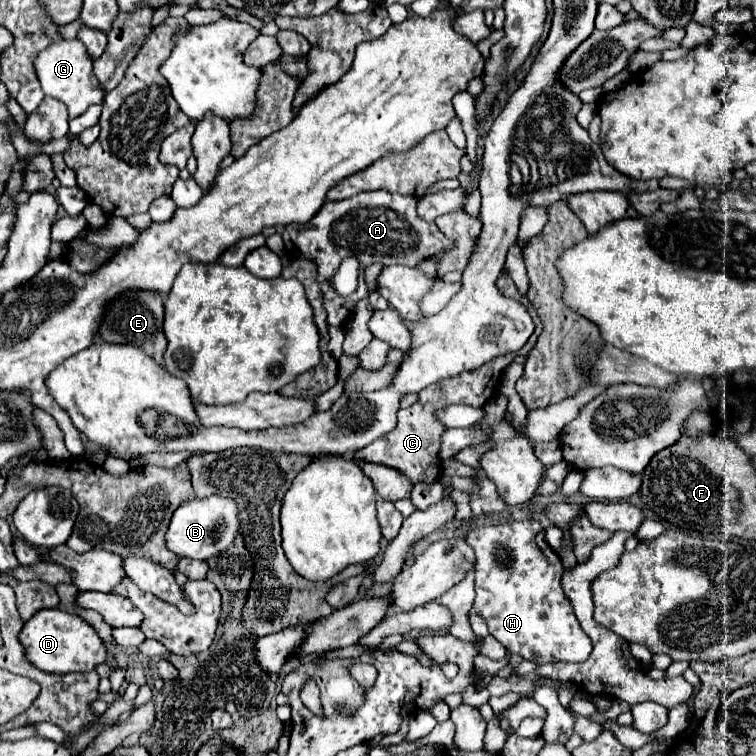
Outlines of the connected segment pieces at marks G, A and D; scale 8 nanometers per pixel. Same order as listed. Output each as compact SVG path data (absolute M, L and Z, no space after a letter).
M59 40L47 46L35 58L35 70L45 96L65 102L69 118L81 116L91 104L101 104L105 98L105 90L101 88L99 80L93 74L93 60L91 56L87 56L87 48L83 48L79 40Z
M361 192L359 196L341 200L341 202L325 202L323 208L313 216L307 224L291 224L287 226L287 234L297 248L299 256L309 256L319 266L319 286L323 290L325 310L327 310L327 322L329 326L341 328L345 326L351 312L355 312L355 304L361 298L369 296L369 288L365 278L359 278L359 288L355 294L347 298L337 298L337 292L333 286L325 280L329 280L333 274L331 270L341 264L347 256L357 256L361 262L361 270L371 264L381 264L383 268L391 264L403 264L403 266L417 266L421 260L445 252L453 246L453 242L439 232L439 228L433 222L425 222L417 216L415 210L417 198L415 196L403 196L403 194L391 194L391 192Z
M39 610L31 620L25 622L19 642L27 652L27 660L35 664L43 672L53 674L67 674L67 672L91 672L99 664L105 664L109 654L91 624L71 612L55 610Z

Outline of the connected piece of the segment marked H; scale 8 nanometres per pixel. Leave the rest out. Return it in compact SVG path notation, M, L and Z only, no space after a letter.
M535 520L487 525L482 528L473 529L467 534L467 542L473 546L475 556L477 556L477 562L475 562L475 592L477 592L477 596L475 596L475 600L473 600L473 606L471 606L471 610L469 610L469 616L481 616L481 618L487 622L491 636L493 636L495 640L499 640L499 642L507 648L509 654L517 654L517 656L521 656L523 660L529 660L529 662L533 662L533 664L561 662L561 660L563 660L563 662L583 662L583 660L587 660L587 656L591 654L591 640L589 640L589 636L581 630L581 626L579 626L579 622L577 622L577 618L575 618L575 614L573 614L573 608L571 608L567 596L563 594L563 588L561 588L561 574L563 574L561 558L557 556L555 550L551 550L551 548L545 544L543 536L545 536L545 528L543 528L539 522L535 522Z

